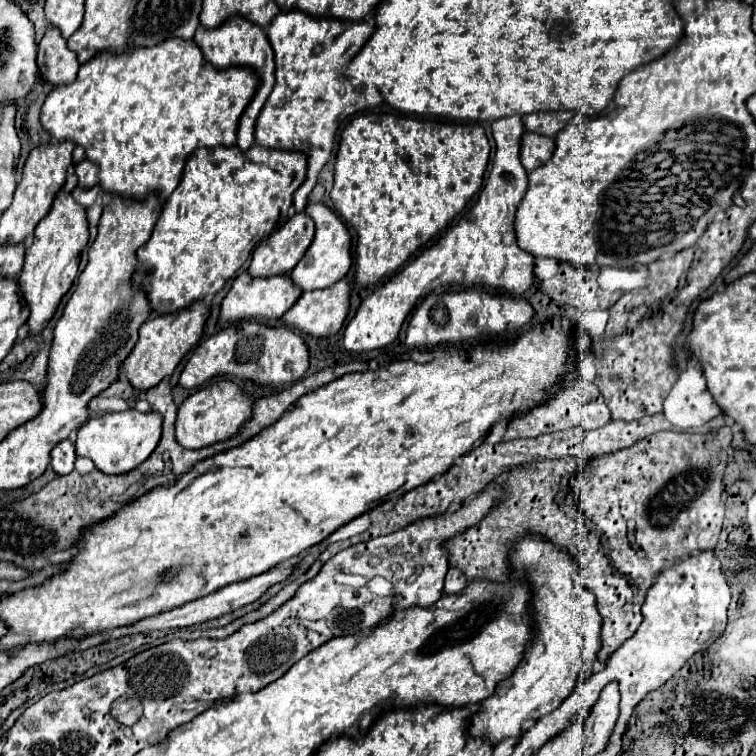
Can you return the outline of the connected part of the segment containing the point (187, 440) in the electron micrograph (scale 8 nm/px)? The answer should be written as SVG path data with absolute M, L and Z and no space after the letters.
M218 380L196 390L178 408L178 420L176 420L178 444L194 450L194 448L204 448L216 442L230 440L252 418L252 404L254 404L254 398L246 394L236 382L230 382L230 380Z

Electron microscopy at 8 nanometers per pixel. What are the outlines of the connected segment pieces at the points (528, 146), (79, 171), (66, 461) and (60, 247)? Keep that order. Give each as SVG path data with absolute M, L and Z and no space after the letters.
M524 132L520 146L520 162L526 172L532 172L540 168L544 162L548 162L552 152L554 152L554 140L550 136Z
M84 158L80 164L76 164L76 176L78 176L78 184L84 188L96 186L98 184L98 164Z
M60 442L52 450L50 466L54 468L56 474L70 474L74 470L74 460L76 460L74 444L72 442Z
M60 190L52 208L44 220L34 230L34 240L26 250L24 268L20 272L20 288L30 306L30 334L38 334L46 328L48 320L54 316L62 296L72 288L78 274L80 252L88 244L88 220L86 210L80 206L70 192Z

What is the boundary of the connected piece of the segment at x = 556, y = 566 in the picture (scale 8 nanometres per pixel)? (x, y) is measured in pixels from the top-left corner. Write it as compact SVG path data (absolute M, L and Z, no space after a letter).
M524 536L524 540L514 544L510 556L514 566L524 570L528 582L534 584L530 602L534 640L514 674L502 680L496 694L486 698L472 716L472 736L488 736L492 744L508 736L518 738L526 720L538 720L556 710L578 684L580 672L584 670L586 676L592 674L590 668L600 650L600 614L596 612L596 598L592 592L578 582L578 562L566 550L540 540L540 536Z

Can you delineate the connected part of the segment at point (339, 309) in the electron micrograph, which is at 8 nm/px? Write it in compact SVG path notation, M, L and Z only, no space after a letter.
M346 278L336 282L334 286L304 292L300 300L284 314L282 322L288 328L310 336L334 336L350 308L350 284Z

